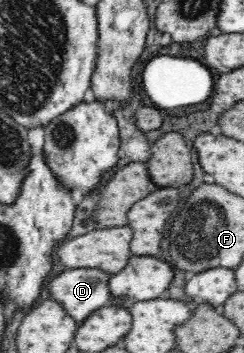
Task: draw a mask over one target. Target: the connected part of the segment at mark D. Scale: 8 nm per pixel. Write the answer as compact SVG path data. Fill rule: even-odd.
M98 268L66 269L48 281L51 299L82 323L91 313L111 305L111 274Z

